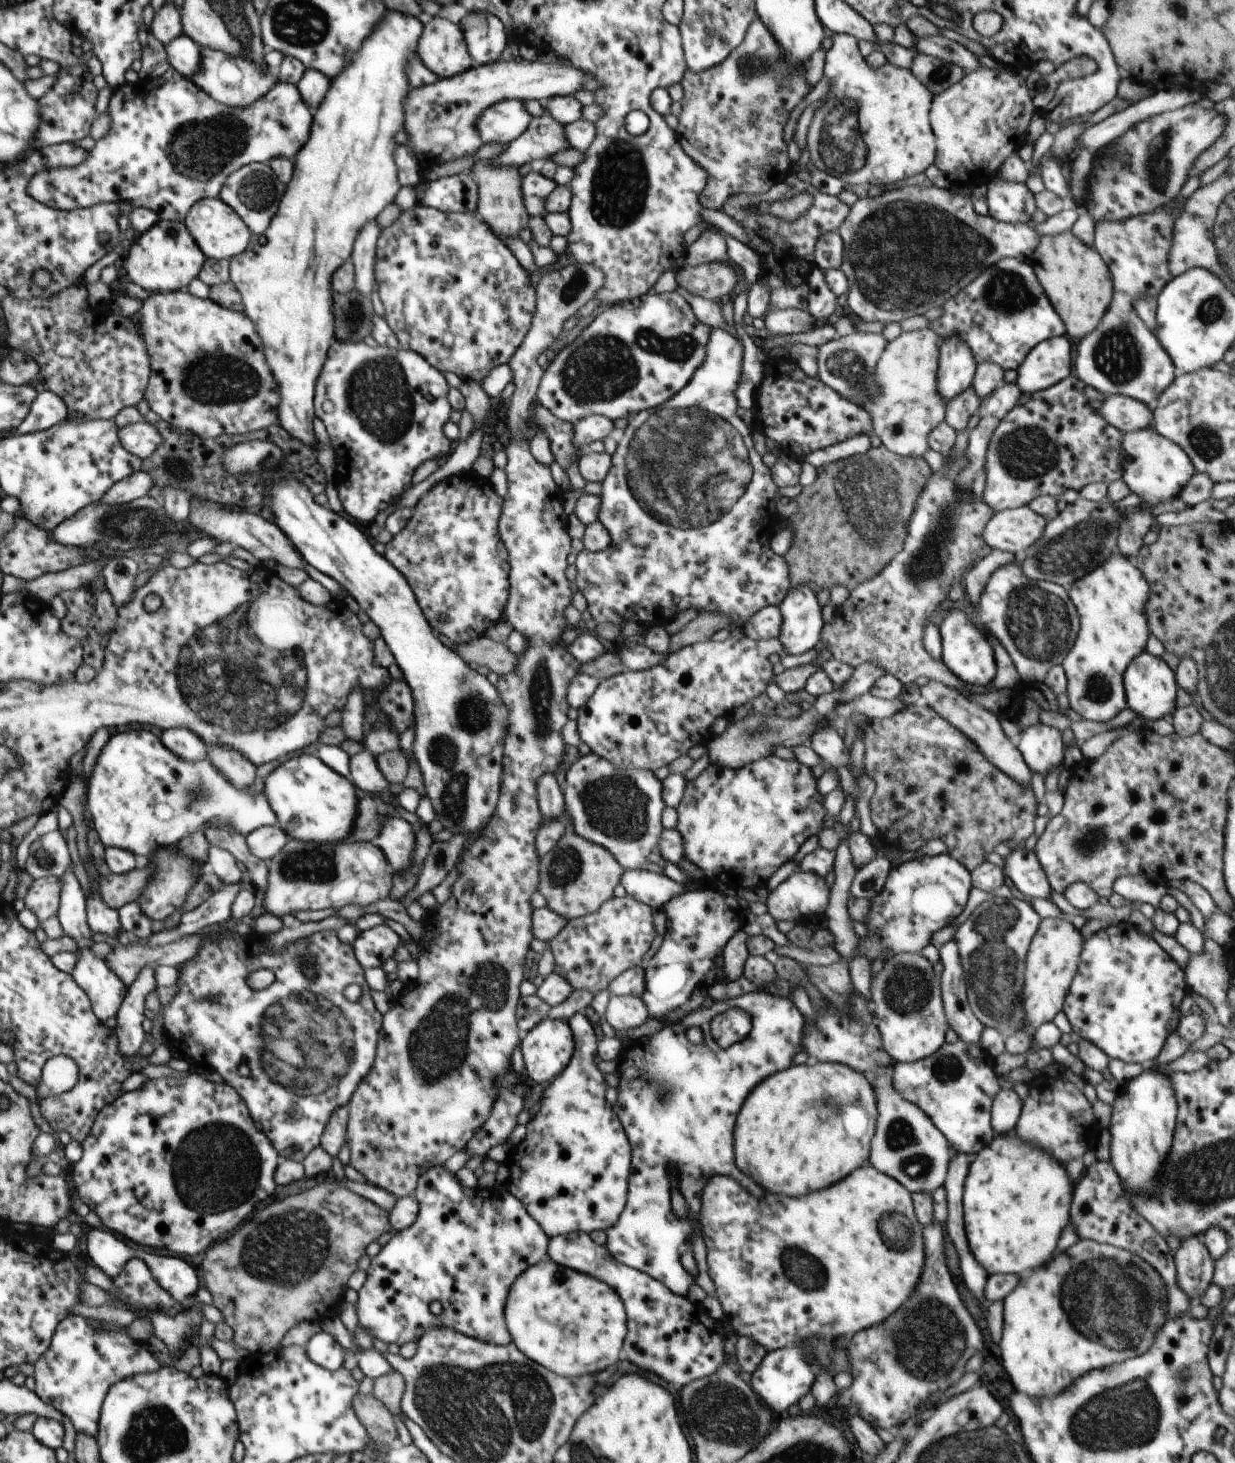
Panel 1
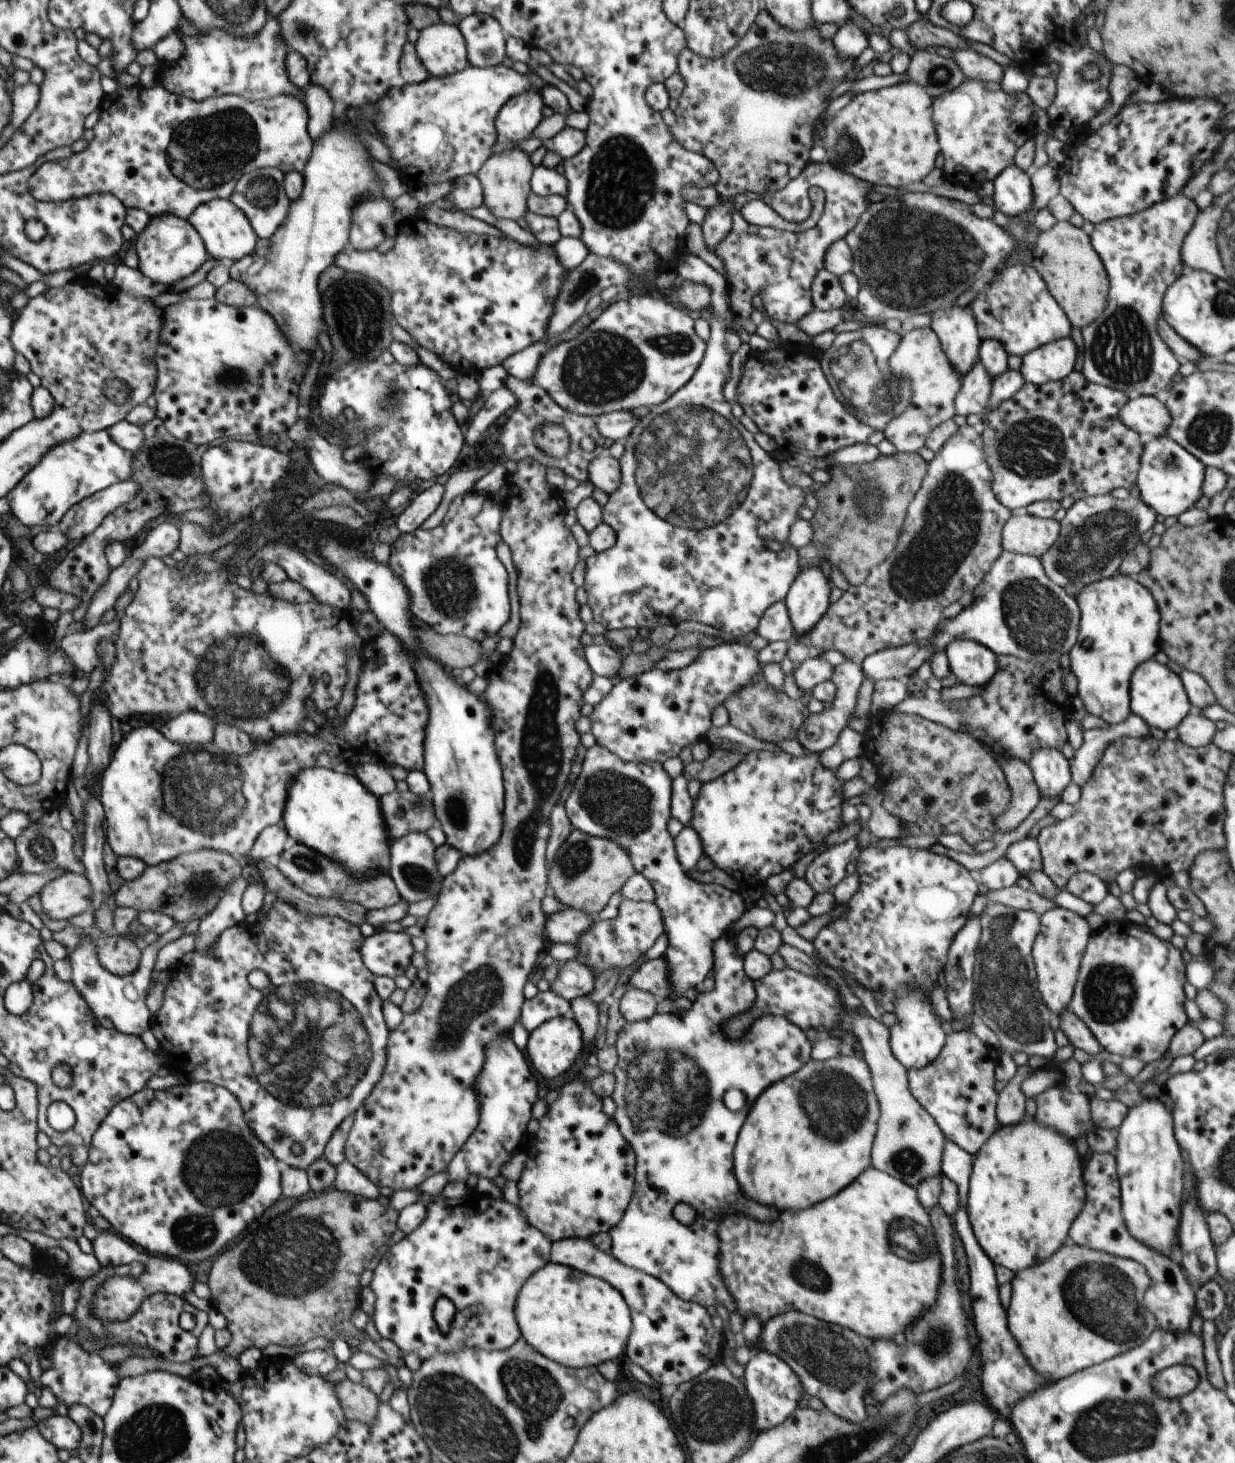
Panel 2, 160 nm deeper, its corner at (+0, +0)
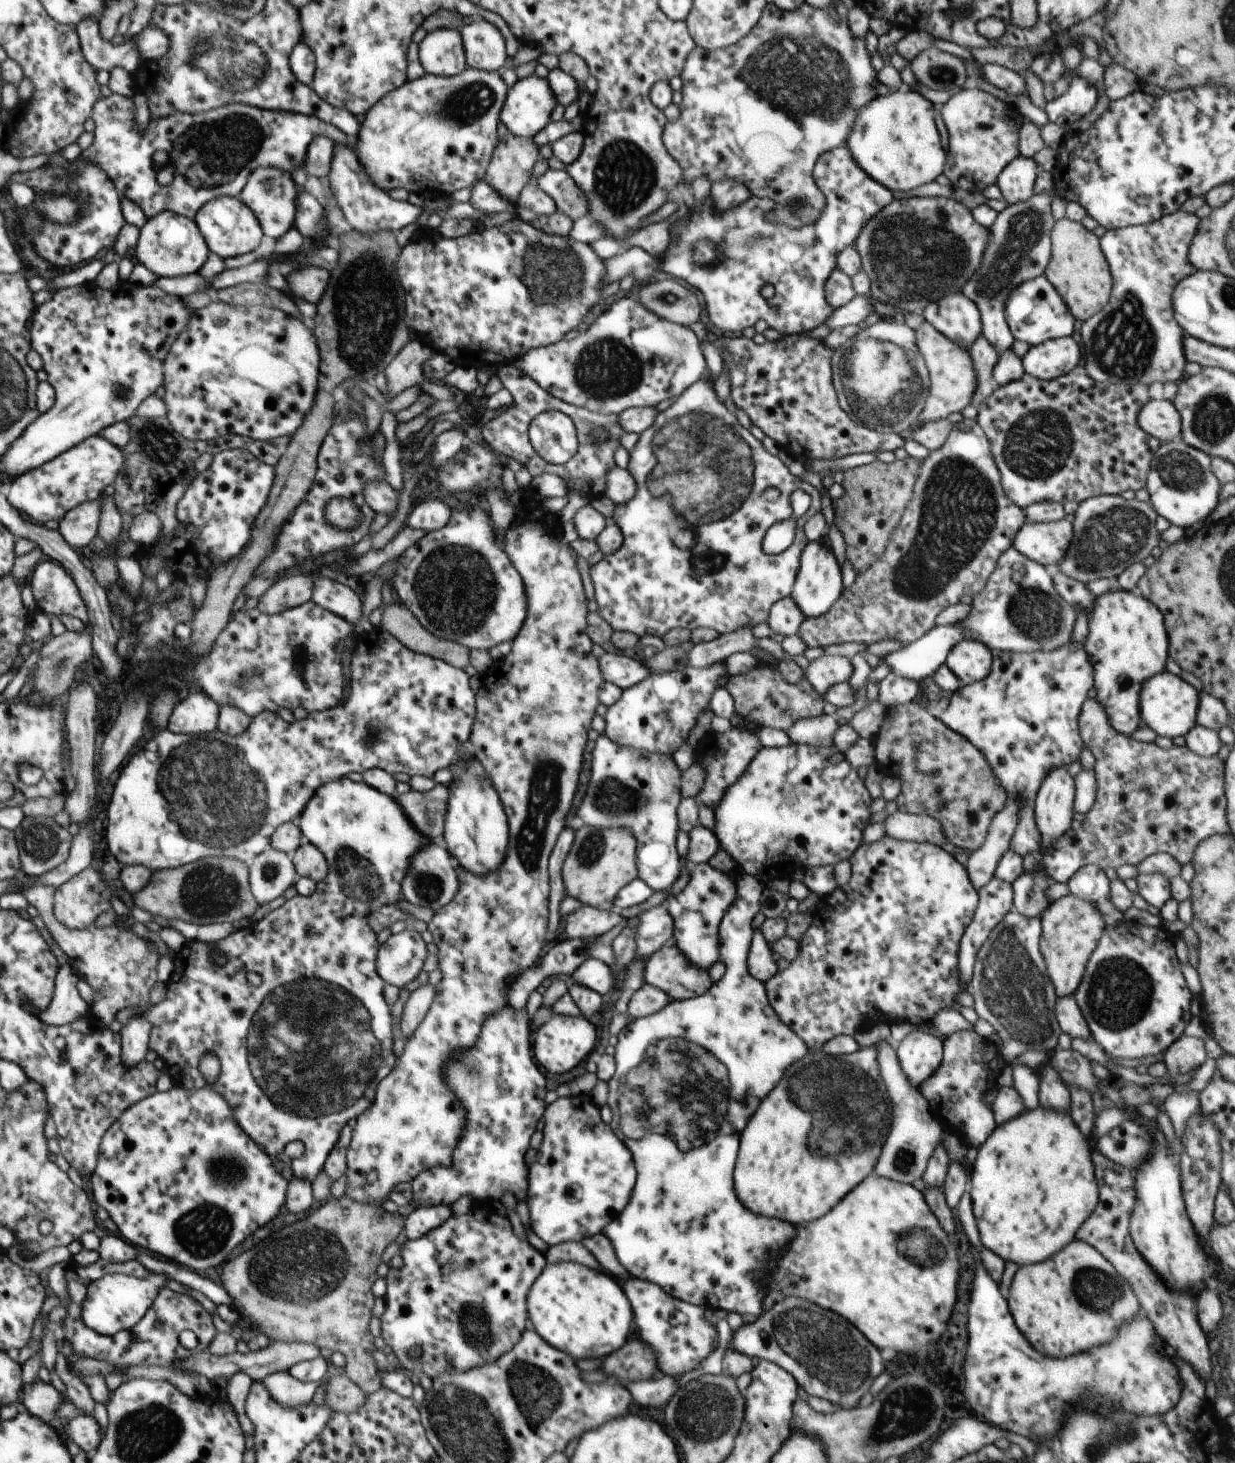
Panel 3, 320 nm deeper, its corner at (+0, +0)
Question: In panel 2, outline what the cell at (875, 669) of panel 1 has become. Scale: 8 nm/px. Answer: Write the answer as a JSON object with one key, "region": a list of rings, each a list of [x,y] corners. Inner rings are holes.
{"region":[[[1003,551],[978,584],[970,606],[964,607],[956,618],[943,619],[935,634],[924,642],[875,652],[861,663],[862,672],[864,678],[874,683],[884,679],[906,680],[956,638],[978,642],[997,656],[1010,655],[1038,664],[1056,662],[1076,644],[1080,614],[1077,598],[1069,596],[1065,588],[1046,577],[1040,559]]]}

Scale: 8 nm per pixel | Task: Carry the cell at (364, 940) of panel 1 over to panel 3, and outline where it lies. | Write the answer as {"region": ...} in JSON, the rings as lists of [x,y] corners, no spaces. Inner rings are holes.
{"region":[[[413,926],[390,935],[378,949],[376,970],[385,983],[404,988],[417,978],[428,956],[426,942]]]}

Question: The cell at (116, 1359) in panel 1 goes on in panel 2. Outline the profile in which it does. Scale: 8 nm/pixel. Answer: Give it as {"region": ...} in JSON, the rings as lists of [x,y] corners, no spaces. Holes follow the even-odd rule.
{"region":[[[75,1334],[58,1335],[58,1342],[54,1346],[54,1353],[50,1354],[52,1366],[42,1372],[43,1388],[50,1389],[56,1400],[68,1406],[86,1406],[96,1416],[103,1418],[113,1405],[113,1398],[116,1396],[117,1387],[121,1379],[118,1377],[118,1364],[106,1362],[95,1352],[86,1352],[81,1346]]]}

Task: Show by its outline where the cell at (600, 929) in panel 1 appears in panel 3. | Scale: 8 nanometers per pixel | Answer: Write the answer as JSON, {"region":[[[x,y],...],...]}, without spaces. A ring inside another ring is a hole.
{"region":[[[664,905],[653,907],[637,917],[639,918],[639,925],[635,934],[636,955],[650,956],[654,954],[675,933],[672,915],[666,910]]]}

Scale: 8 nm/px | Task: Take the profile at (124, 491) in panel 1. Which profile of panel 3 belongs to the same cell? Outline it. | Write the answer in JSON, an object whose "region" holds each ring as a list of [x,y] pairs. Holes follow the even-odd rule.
{"region":[[[101,497],[82,503],[76,509],[69,510],[59,522],[59,531],[72,548],[84,548],[90,545],[99,529]]]}

